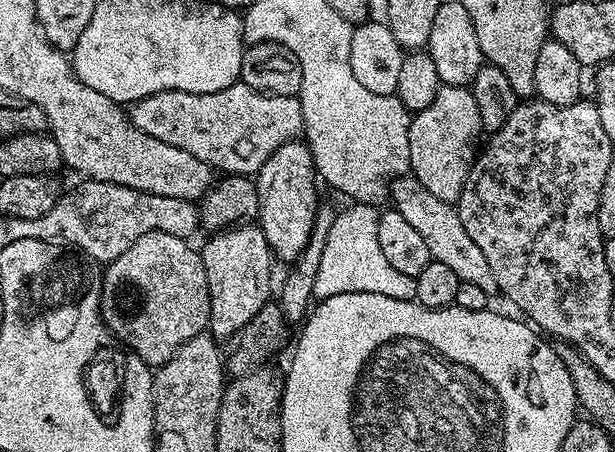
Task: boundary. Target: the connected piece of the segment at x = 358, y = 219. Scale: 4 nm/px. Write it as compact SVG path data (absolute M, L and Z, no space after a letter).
M351 202L344 212L336 215L333 226L329 229L325 248L322 251L321 264L318 267L314 299L328 300L337 294L385 294L385 298L415 300L415 278L401 274L389 266L381 245L377 243L377 221L380 209L373 204Z

